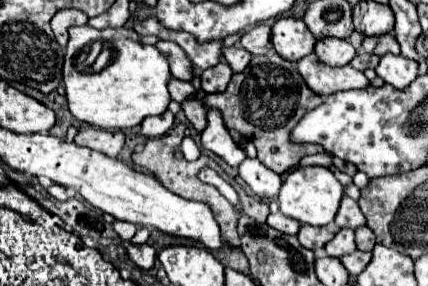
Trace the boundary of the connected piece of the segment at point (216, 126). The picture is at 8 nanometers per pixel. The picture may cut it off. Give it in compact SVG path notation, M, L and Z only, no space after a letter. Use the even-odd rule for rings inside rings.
M217 109L207 111L207 127L201 133L203 147L213 151L217 157L221 157L229 167L239 167L245 159L243 149L233 141L229 131L223 127L223 119L217 113Z

